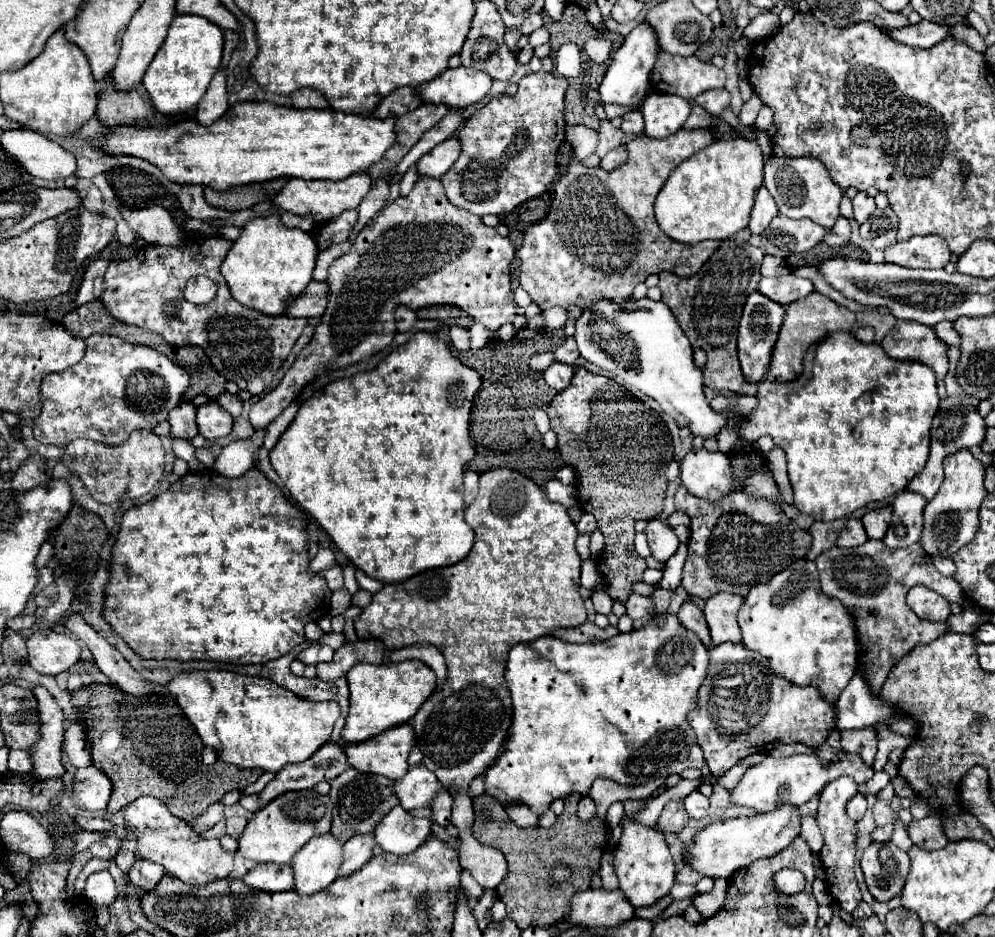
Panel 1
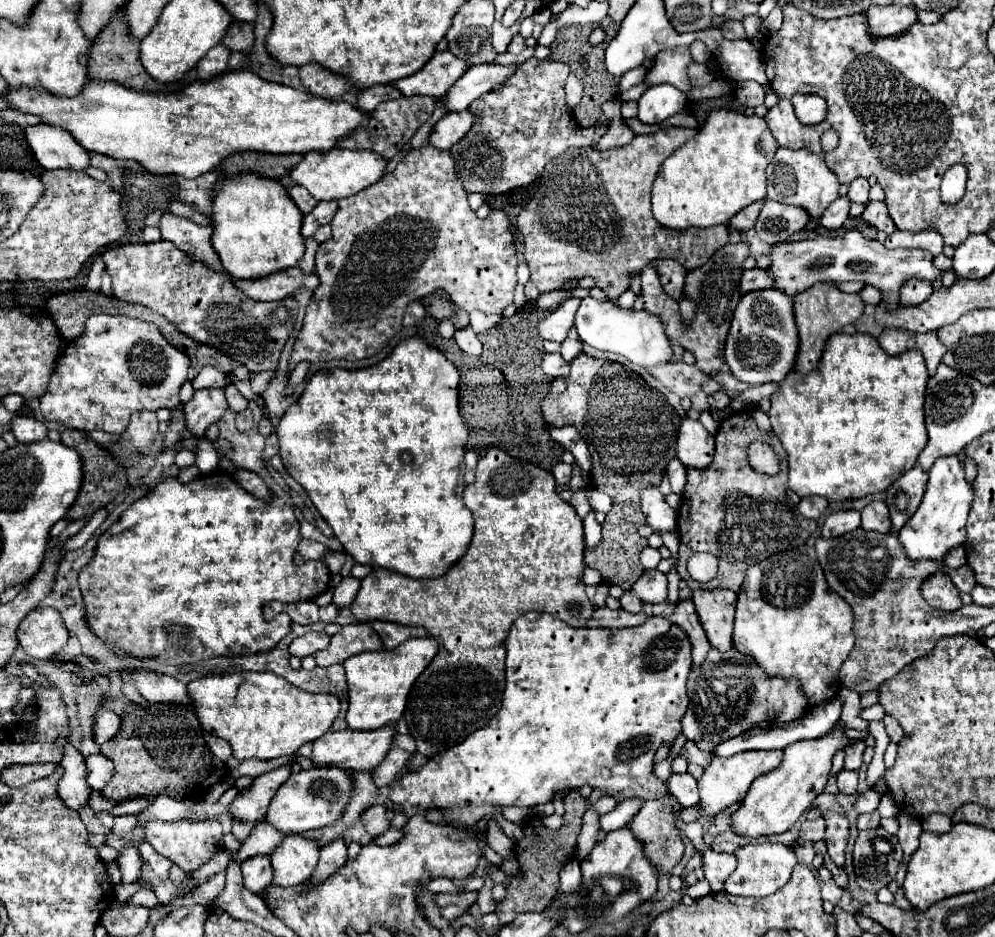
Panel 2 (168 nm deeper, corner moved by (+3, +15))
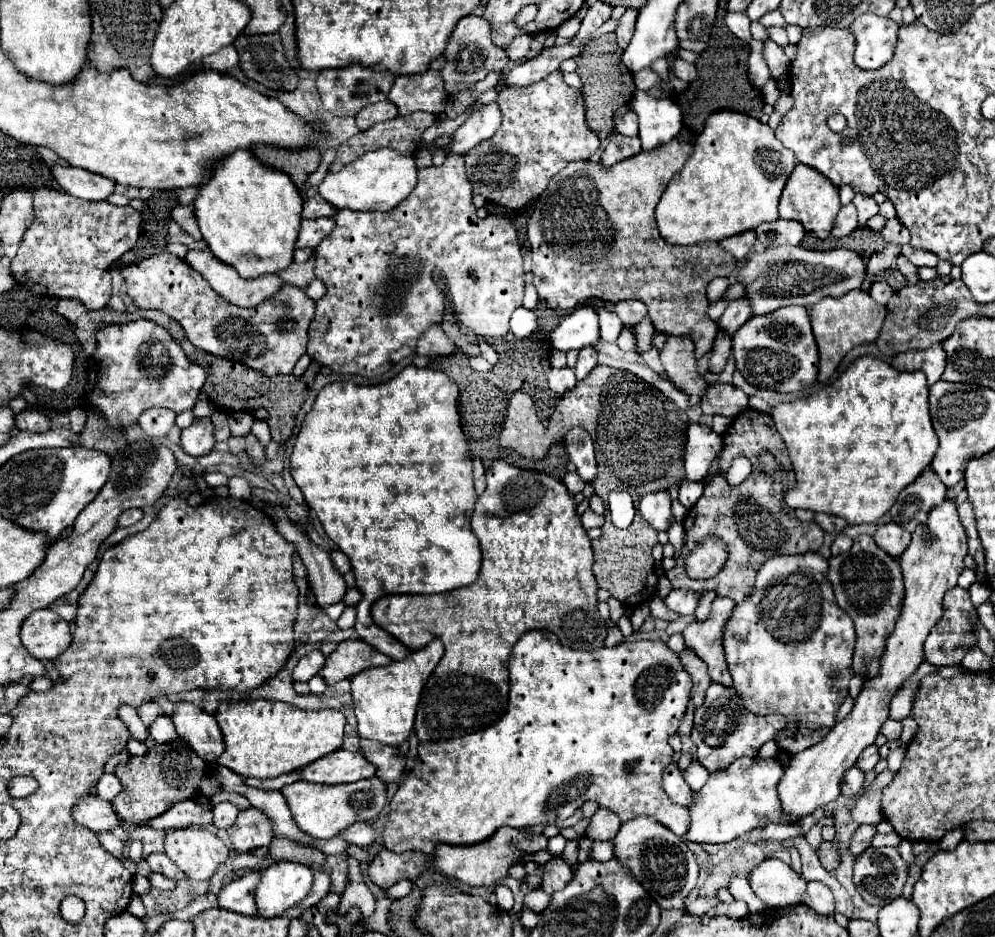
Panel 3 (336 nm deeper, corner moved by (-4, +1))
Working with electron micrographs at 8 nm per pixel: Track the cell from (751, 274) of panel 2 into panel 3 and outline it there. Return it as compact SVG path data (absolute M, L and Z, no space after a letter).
M741 297L727 305L725 313L717 321L717 327L721 331L727 331L727 335L733 335L749 317L751 317L751 303L745 297Z

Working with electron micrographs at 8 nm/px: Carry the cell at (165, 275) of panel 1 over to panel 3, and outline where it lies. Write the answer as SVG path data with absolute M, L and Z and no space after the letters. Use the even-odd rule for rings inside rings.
M163 251L157 255L151 255L135 265L123 267L121 275L125 277L127 289L129 289L129 297L135 301L137 307L141 309L159 309L163 313L167 313L169 317L173 317L175 321L181 323L181 327L187 333L187 339L197 347L203 349L207 353L249 365L265 375L287 375L293 371L295 363L299 361L299 357L305 353L307 347L307 329L313 317L313 301L295 285L283 285L271 299L267 299L267 303L261 303L259 307L235 307L229 301L225 301L221 295L217 295L211 285L197 273L193 271L183 259L179 259L177 255ZM285 321L293 321L295 327L289 331L281 329L281 323Z

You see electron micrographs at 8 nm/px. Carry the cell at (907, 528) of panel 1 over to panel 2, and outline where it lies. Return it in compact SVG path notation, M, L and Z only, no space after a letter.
M916 465L910 471L902 473L886 489L886 505L890 509L892 531L900 531L906 525L906 521L916 513L924 495L926 481L928 481L928 473Z

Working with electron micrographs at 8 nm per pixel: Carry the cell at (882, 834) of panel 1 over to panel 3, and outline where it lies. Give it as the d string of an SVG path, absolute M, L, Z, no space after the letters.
M861 825L861 827L853 833L853 839L851 839L851 843L849 843L851 855L853 855L853 857L859 857L859 855L869 847L869 843L871 843L871 839L873 839L875 833L877 833L875 827Z

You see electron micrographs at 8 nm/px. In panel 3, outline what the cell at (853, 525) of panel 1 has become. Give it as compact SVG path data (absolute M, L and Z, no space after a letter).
M837 535L837 539L835 539L833 545L831 545L831 553L833 553L833 555L847 553L847 551L851 549L851 545L853 545L853 539L851 539L851 537L847 537L847 535Z

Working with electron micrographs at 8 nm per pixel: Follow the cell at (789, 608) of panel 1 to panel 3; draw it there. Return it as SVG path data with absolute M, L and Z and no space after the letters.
M819 553L803 555L775 555L759 569L751 595L735 605L731 619L723 627L723 649L729 673L733 677L733 689L743 701L743 707L755 715L779 713L787 719L787 727L775 735L775 743L781 751L795 755L815 743L819 743L835 725L837 711L847 697L851 681L851 657L855 649L855 627L851 617L835 603L829 581L817 581L805 573L823 573L829 563Z

